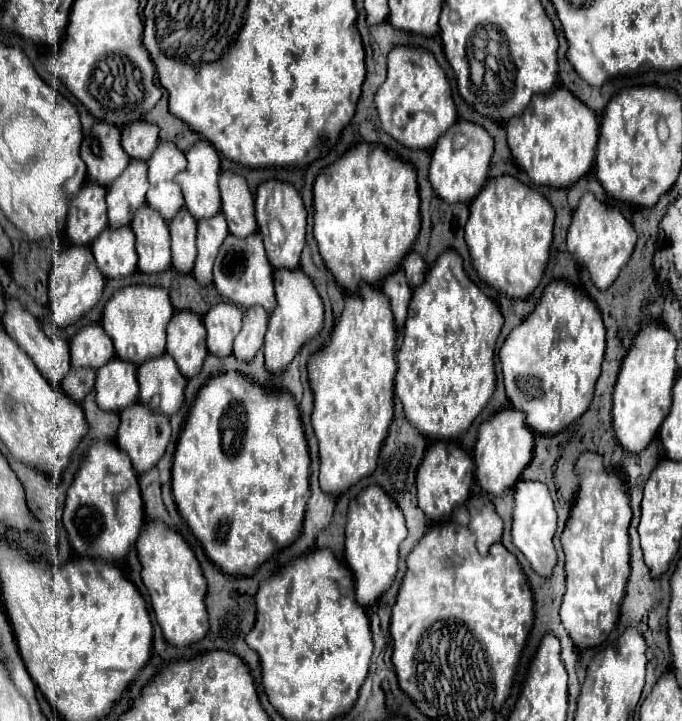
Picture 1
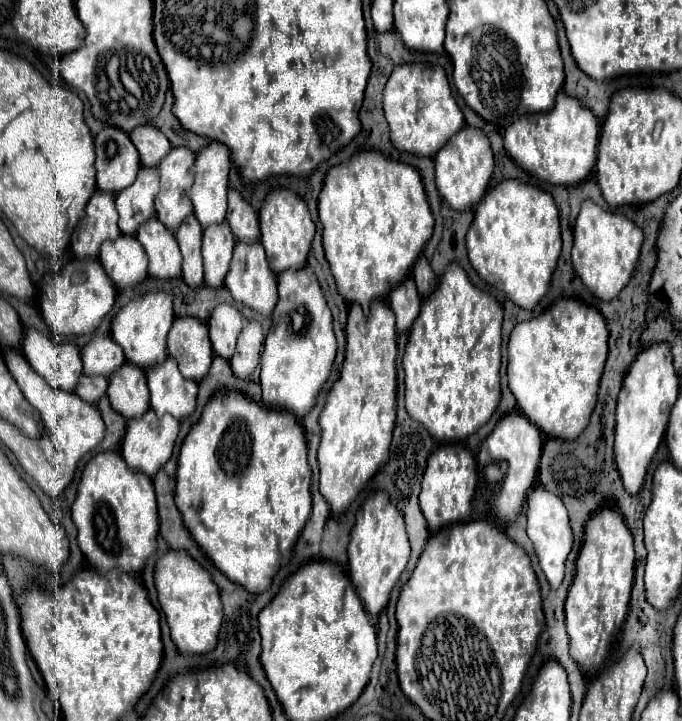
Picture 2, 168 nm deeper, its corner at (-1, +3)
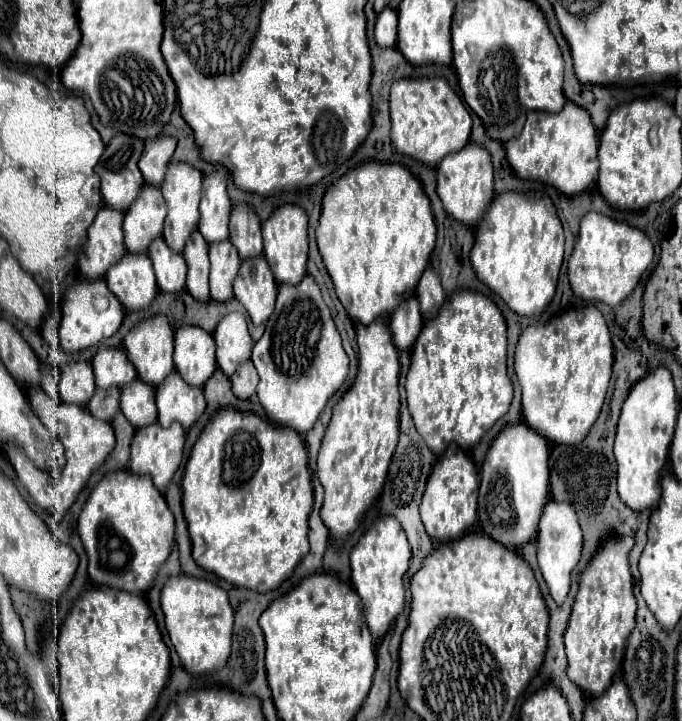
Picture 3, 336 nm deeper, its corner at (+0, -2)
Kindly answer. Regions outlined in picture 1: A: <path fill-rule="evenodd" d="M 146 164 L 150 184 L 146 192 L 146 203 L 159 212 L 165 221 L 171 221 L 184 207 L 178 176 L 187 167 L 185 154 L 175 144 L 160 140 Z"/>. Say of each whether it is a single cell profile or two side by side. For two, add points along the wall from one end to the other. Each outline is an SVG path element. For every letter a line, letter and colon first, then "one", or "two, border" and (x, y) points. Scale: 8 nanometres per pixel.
A: one

